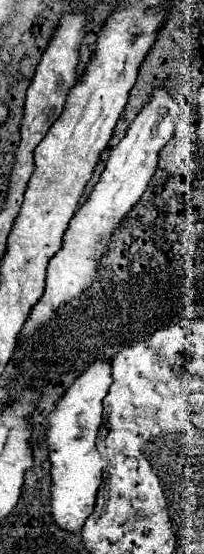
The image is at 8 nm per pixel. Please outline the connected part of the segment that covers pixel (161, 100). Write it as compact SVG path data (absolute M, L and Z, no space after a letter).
M165 85L163 89L155 89L151 101L139 111L139 115L129 125L121 143L111 149L109 161L105 165L105 171L101 173L99 183L95 185L87 203L83 203L73 215L73 219L69 221L69 227L63 237L63 247L49 261L45 293L33 307L29 319L25 321L21 331L23 337L31 337L37 327L42 327L50 321L57 309L68 303L71 297L88 289L98 277L98 265L111 241L113 229L121 223L121 219L131 211L131 207L145 193L157 169L159 151L173 137L175 125L185 113L185 107L187 107L187 97L183 93L173 97Z

